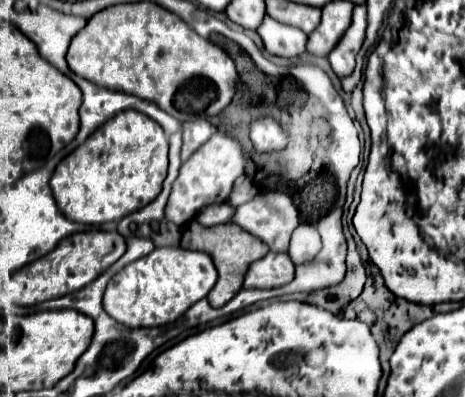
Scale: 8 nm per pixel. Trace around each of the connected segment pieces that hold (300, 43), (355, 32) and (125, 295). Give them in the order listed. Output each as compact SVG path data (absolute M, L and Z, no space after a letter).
M264 16L258 34L264 42L264 48L274 56L294 58L306 50L306 34L300 28L280 24L270 16Z
M356 4L350 28L338 40L336 48L332 48L332 52L328 54L332 70L340 78L348 76L354 70L354 58L356 58L360 46L362 46L364 30L366 30L366 6L364 4Z
M180 246L154 248L148 256L128 264L108 282L104 310L128 328L152 328L174 322L194 302L208 296L218 280L212 258L204 252L184 250Z

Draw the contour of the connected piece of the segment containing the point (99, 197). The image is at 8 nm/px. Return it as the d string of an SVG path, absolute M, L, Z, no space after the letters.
M124 110L102 124L56 166L50 186L58 208L68 220L82 224L118 222L160 194L166 168L168 138L164 130L146 114Z

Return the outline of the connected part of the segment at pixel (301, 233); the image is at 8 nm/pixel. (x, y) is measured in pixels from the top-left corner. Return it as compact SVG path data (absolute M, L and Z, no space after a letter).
M300 224L290 240L290 248L288 248L288 256L292 258L294 264L304 264L310 262L318 250L320 250L320 234L316 230L314 224Z

